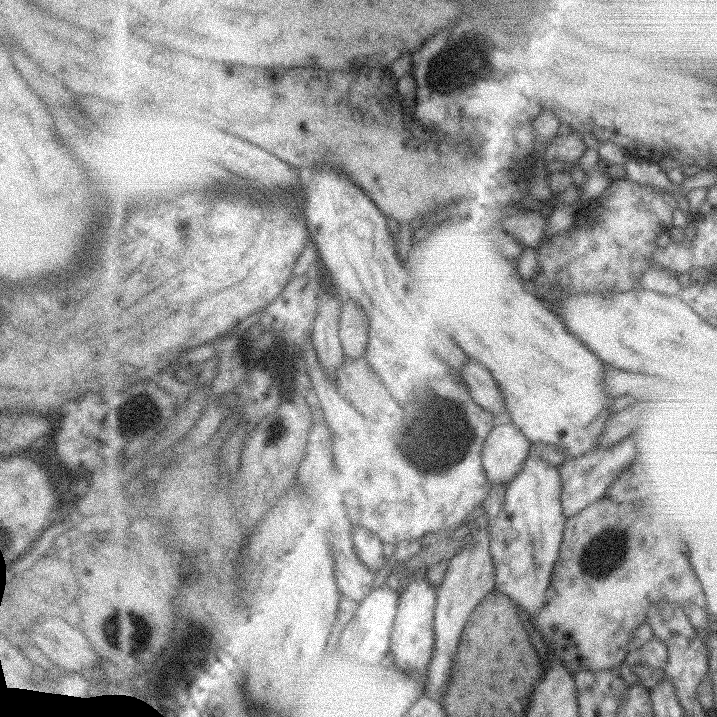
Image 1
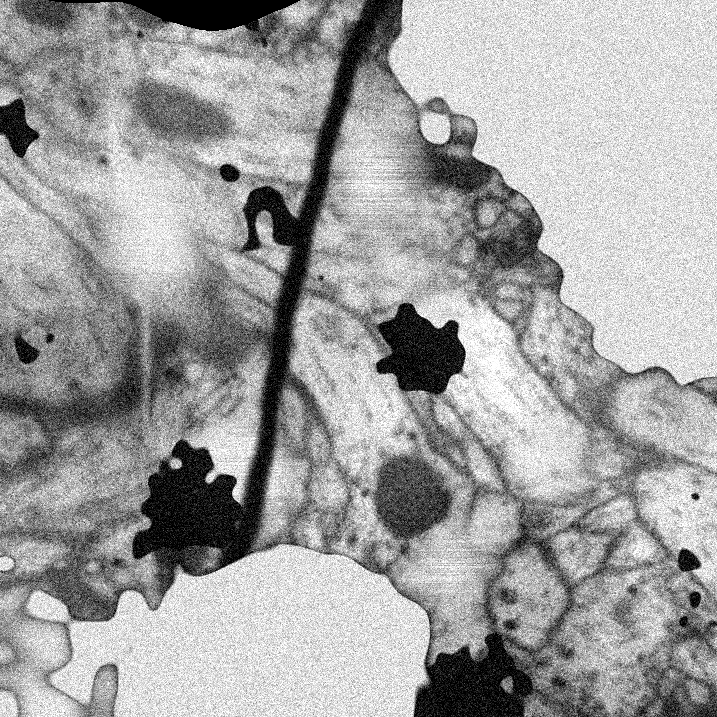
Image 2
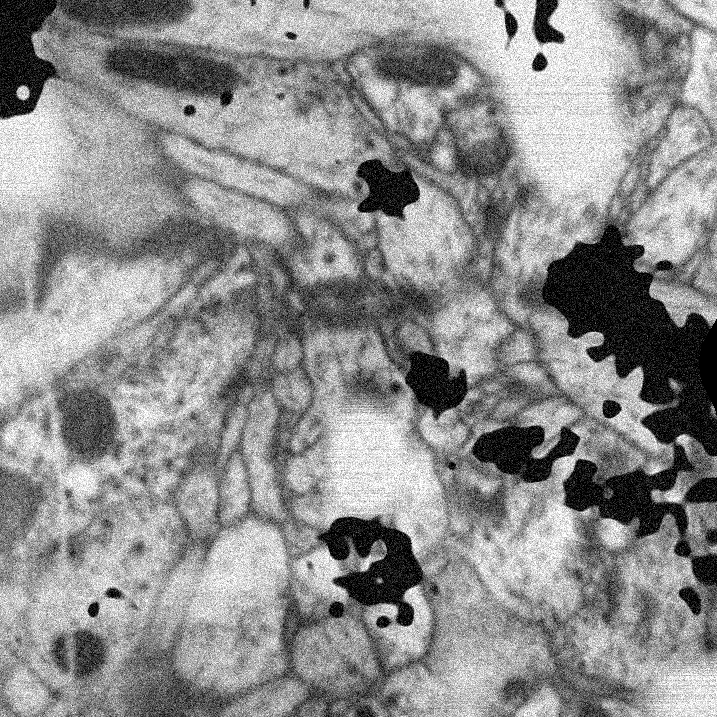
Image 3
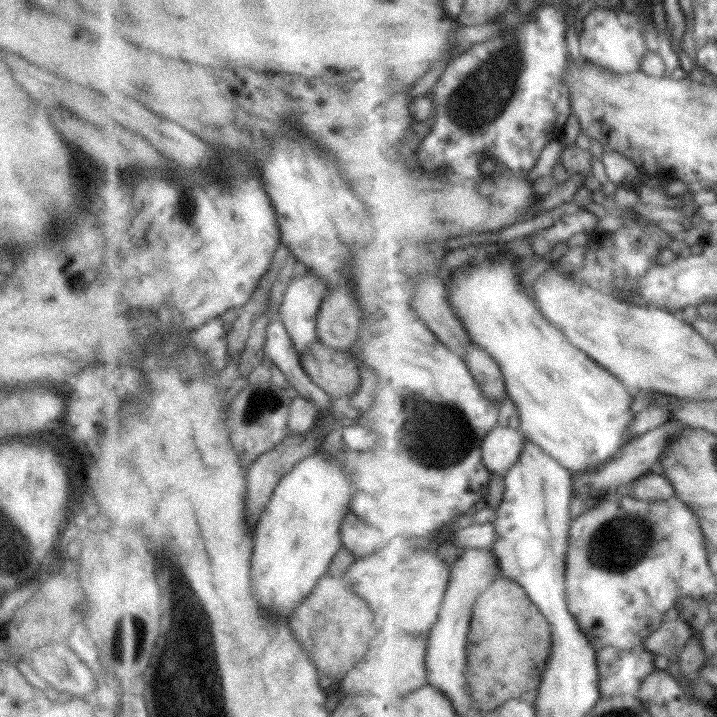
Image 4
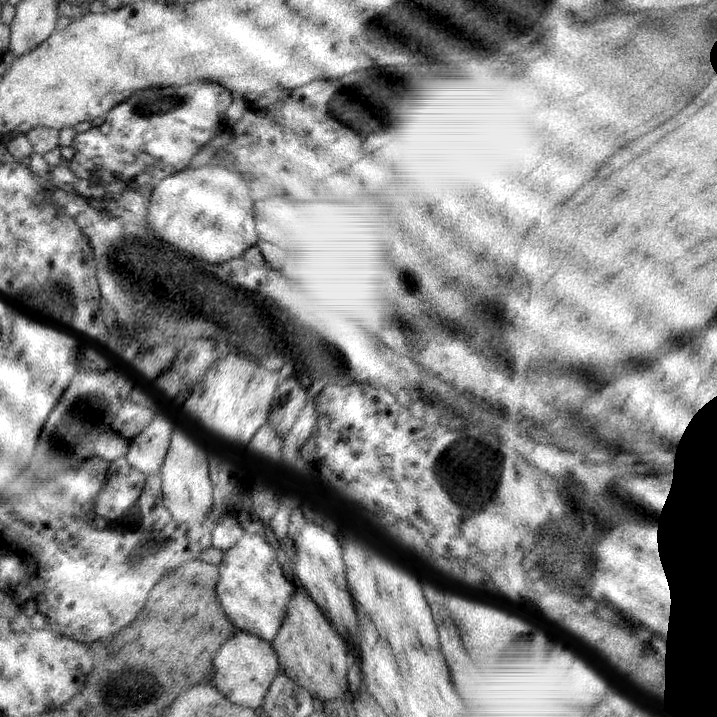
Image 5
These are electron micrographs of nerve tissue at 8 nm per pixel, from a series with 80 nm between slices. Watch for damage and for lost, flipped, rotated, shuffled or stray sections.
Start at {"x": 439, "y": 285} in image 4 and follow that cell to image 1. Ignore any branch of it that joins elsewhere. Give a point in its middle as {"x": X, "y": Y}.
{"x": 445, "y": 349}

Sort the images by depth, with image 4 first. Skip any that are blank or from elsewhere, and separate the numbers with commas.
4, 1, 2, 3, 5

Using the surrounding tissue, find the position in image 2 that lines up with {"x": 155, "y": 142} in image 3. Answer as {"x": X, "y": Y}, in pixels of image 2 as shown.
{"x": 246, "y": 271}

